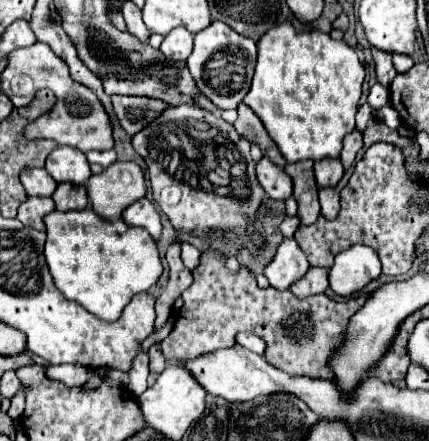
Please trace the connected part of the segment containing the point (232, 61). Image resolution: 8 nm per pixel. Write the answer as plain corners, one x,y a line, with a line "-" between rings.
215,20
205,30
195,34
195,48
187,58
187,68
195,76
195,82
203,96
215,102
221,110
227,110
237,108
237,104
247,94
255,70
255,60
257,44
247,36
239,36
231,26

